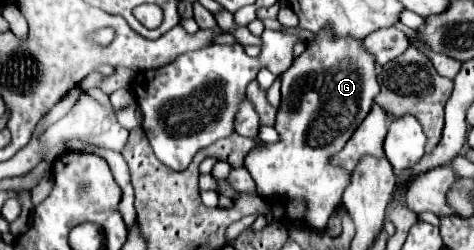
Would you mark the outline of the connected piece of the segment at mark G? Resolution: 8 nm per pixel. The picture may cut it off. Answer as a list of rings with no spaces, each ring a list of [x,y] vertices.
[[[322,32],[316,36],[316,42],[304,50],[302,56],[294,60],[294,64],[282,74],[282,102],[276,114],[274,128],[280,134],[278,142],[262,144],[250,150],[244,160],[246,170],[252,174],[256,182],[256,194],[274,206],[284,206],[296,200],[306,204],[302,222],[306,228],[314,232],[324,232],[332,212],[342,206],[342,192],[350,182],[350,172],[344,168],[336,168],[330,164],[330,156],[336,154],[348,138],[354,134],[358,124],[370,112],[380,86],[376,82],[374,70],[374,56],[362,48],[360,40],[346,40],[346,38],[332,38],[330,32]]]

